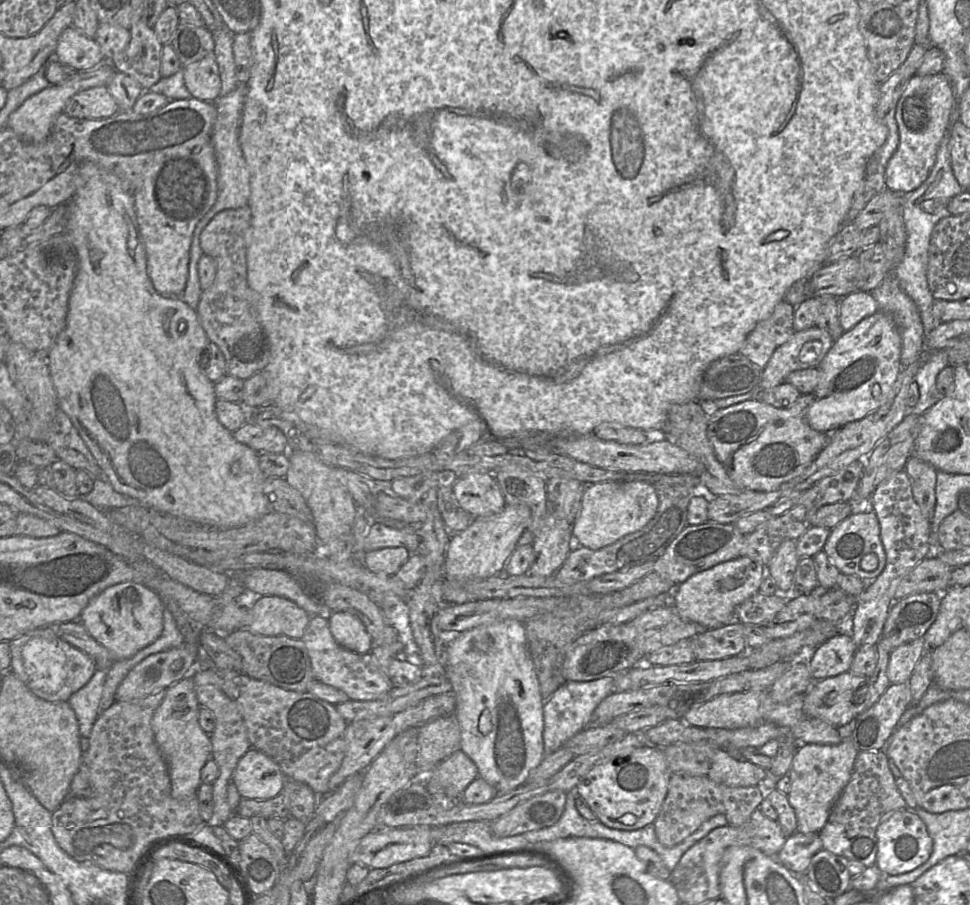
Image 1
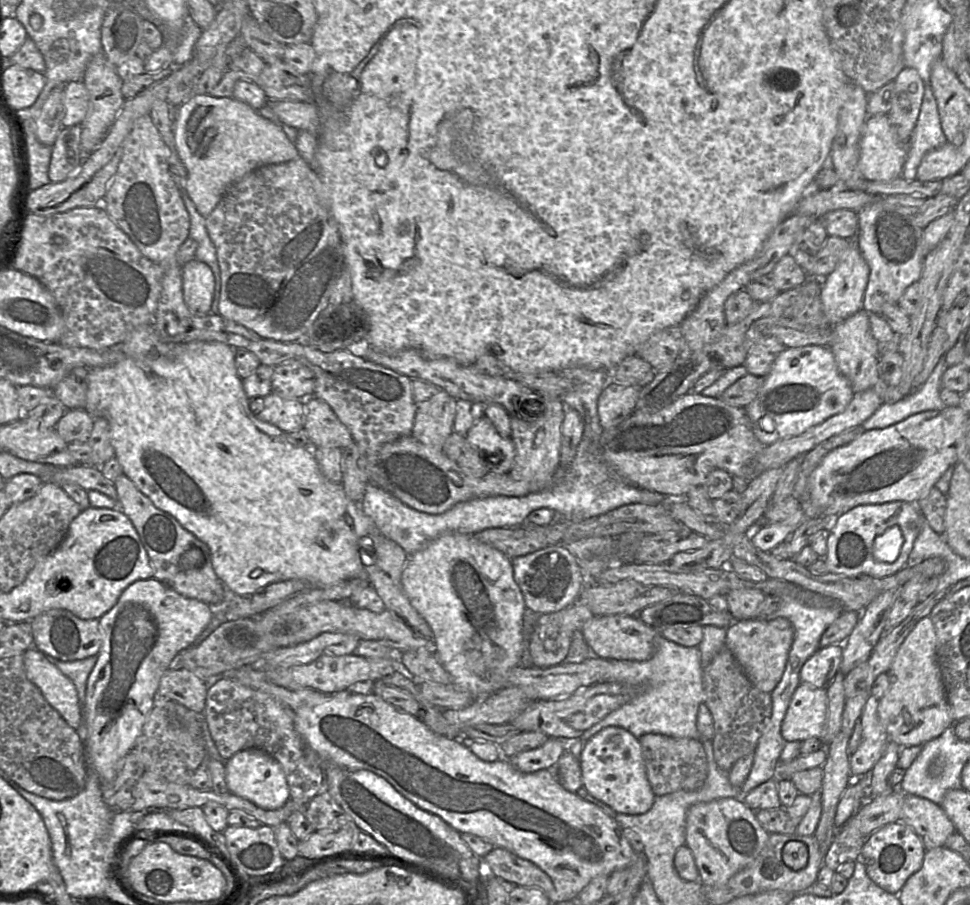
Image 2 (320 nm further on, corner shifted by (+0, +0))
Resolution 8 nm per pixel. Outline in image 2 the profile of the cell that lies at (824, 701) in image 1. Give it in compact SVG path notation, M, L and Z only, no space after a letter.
M804 683L794 691L785 717L781 725L781 735L787 742L803 741L816 737L821 739L825 727L828 709L827 691L823 688L815 688Z

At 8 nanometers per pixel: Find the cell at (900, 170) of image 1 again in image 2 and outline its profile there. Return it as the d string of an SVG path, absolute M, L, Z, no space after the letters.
M887 115L868 116L861 140L859 169L868 181L884 182L902 174L907 146L900 144Z

